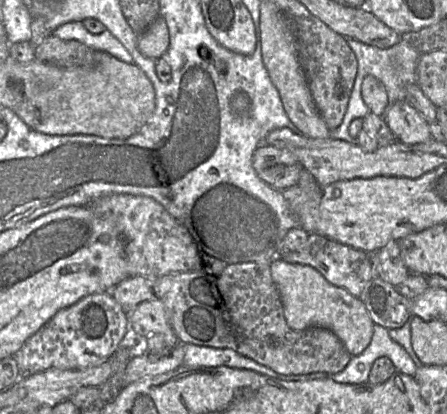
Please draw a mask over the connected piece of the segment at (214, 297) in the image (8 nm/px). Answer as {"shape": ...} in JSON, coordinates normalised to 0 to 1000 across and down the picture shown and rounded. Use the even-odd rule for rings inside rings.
{"shape":[[[604,635],[508,638],[488,667],[443,655],[349,671],[289,667],[246,705],[282,758],[322,727],[362,732],[407,831],[519,843],[629,903],[756,901],[787,865],[743,800],[720,790],[655,797],[642,785]]]}

